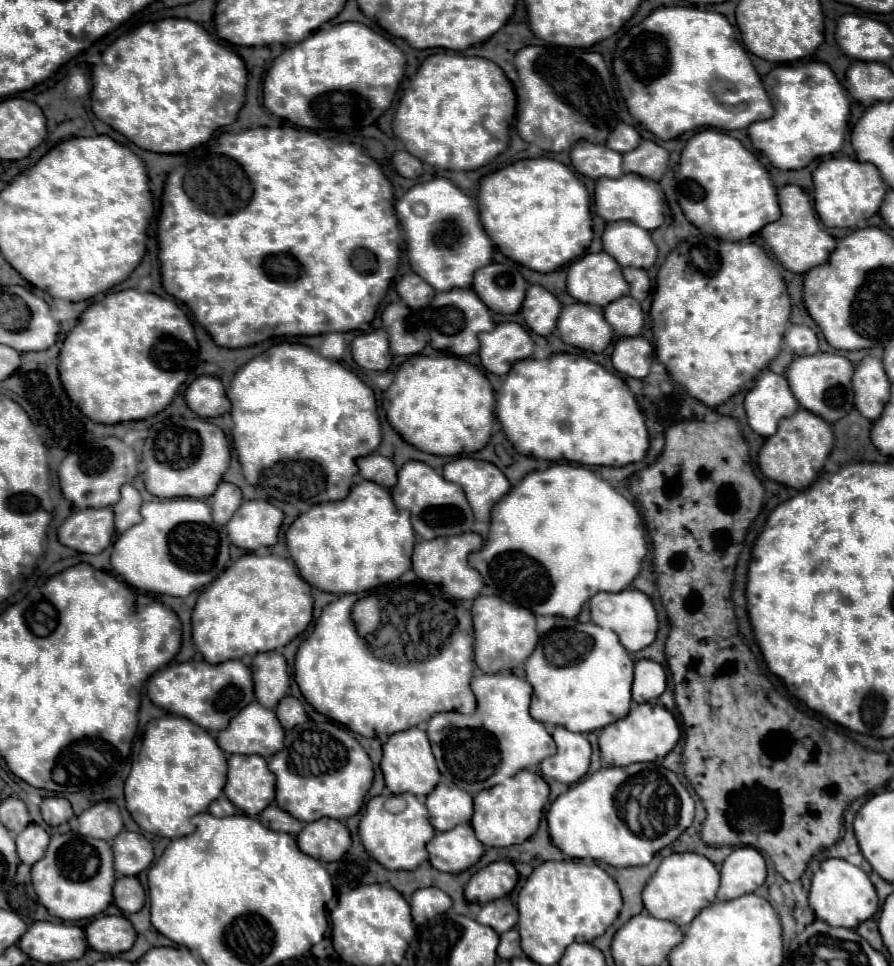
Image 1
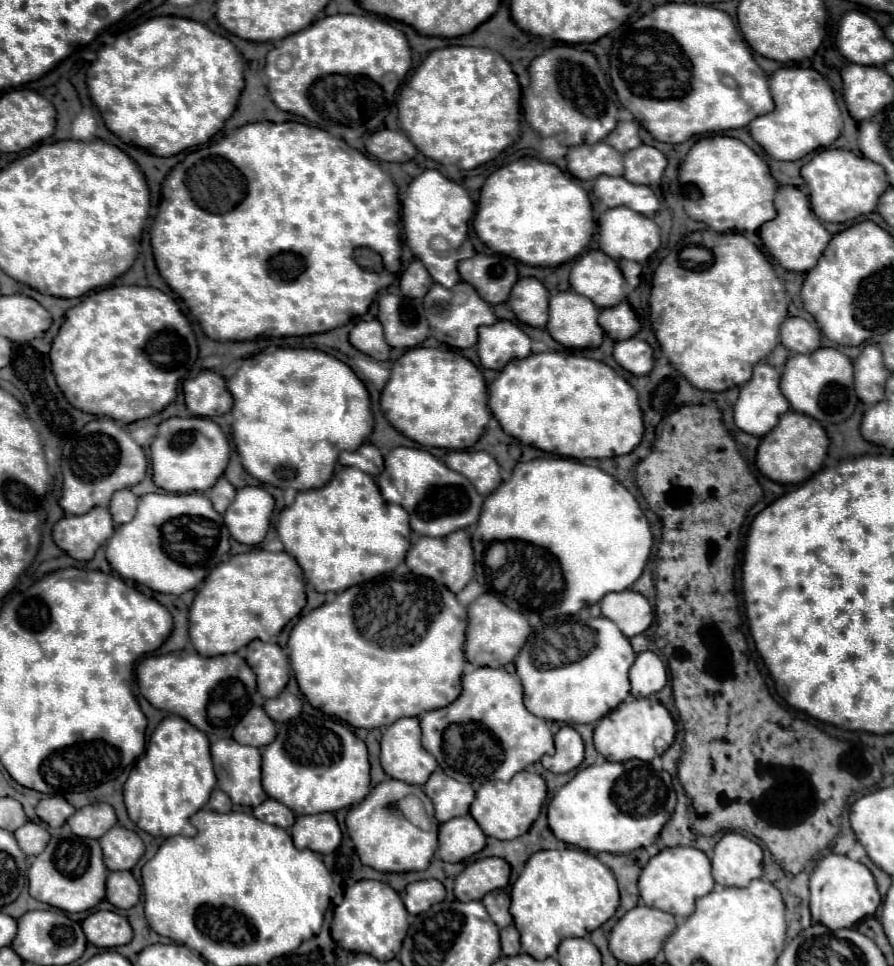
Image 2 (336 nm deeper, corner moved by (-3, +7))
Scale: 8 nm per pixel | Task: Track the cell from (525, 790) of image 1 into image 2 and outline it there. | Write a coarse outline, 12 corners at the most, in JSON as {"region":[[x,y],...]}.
{"region":[[545,779],[483,783],[471,803],[485,835],[515,839],[537,819]]}

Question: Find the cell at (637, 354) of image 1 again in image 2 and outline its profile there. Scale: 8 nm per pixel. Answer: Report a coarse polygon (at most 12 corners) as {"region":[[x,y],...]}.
{"region":[[637,337],[617,341],[613,357],[633,375],[653,369],[653,349]]}

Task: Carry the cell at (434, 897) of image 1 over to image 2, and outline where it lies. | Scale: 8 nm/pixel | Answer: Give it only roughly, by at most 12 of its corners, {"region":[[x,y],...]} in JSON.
{"region":[[437,879],[407,885],[405,907],[419,915],[443,899]]}

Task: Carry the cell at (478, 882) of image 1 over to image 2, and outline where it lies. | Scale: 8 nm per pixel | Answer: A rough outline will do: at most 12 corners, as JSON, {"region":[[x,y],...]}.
{"region":[[487,857],[455,877],[455,897],[475,901],[509,883],[511,867]]}

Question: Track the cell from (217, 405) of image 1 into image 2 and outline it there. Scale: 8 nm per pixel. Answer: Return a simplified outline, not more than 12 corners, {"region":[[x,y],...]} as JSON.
{"region":[[201,371],[183,383],[185,403],[197,417],[231,409],[221,375]]}

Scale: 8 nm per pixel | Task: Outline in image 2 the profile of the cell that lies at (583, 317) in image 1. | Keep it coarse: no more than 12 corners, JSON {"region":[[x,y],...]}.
{"region":[[575,291],[549,301],[547,329],[571,349],[599,347],[599,309]]}

